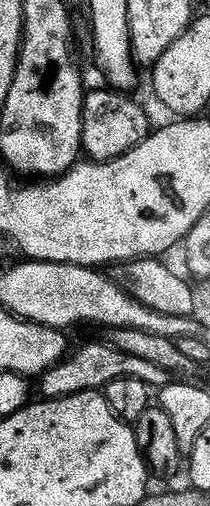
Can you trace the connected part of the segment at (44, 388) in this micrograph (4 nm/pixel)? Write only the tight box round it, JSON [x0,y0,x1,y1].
[39,340,170,399]

